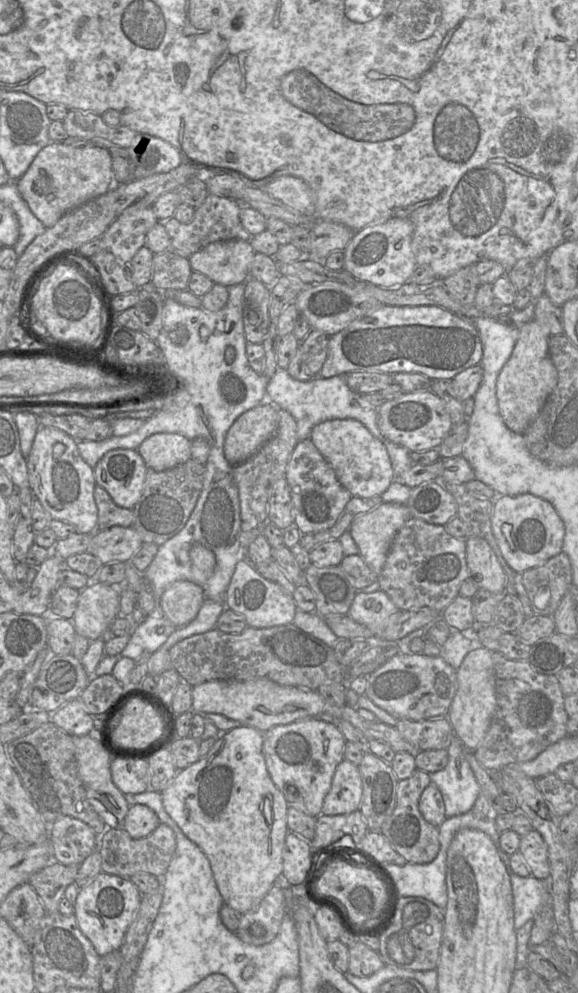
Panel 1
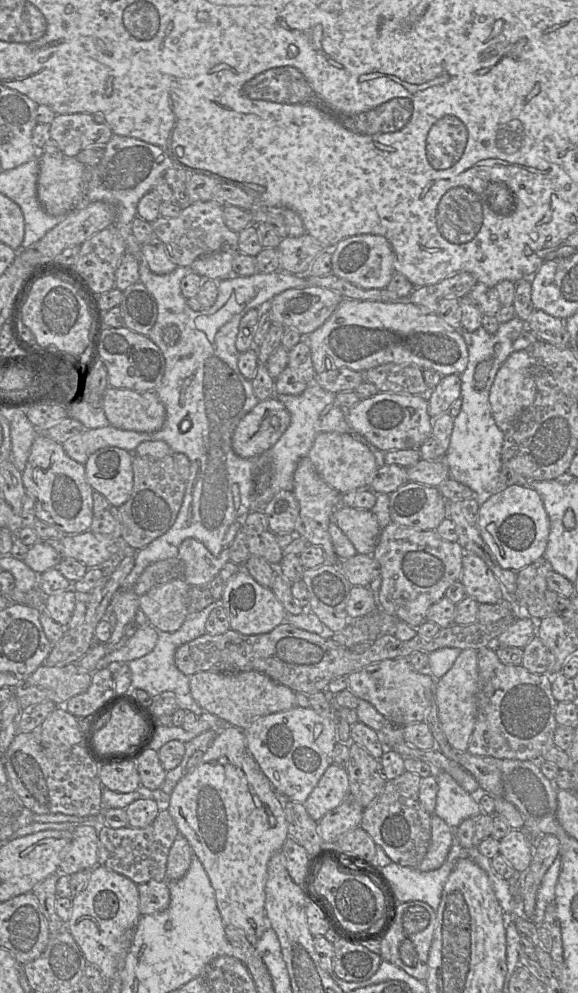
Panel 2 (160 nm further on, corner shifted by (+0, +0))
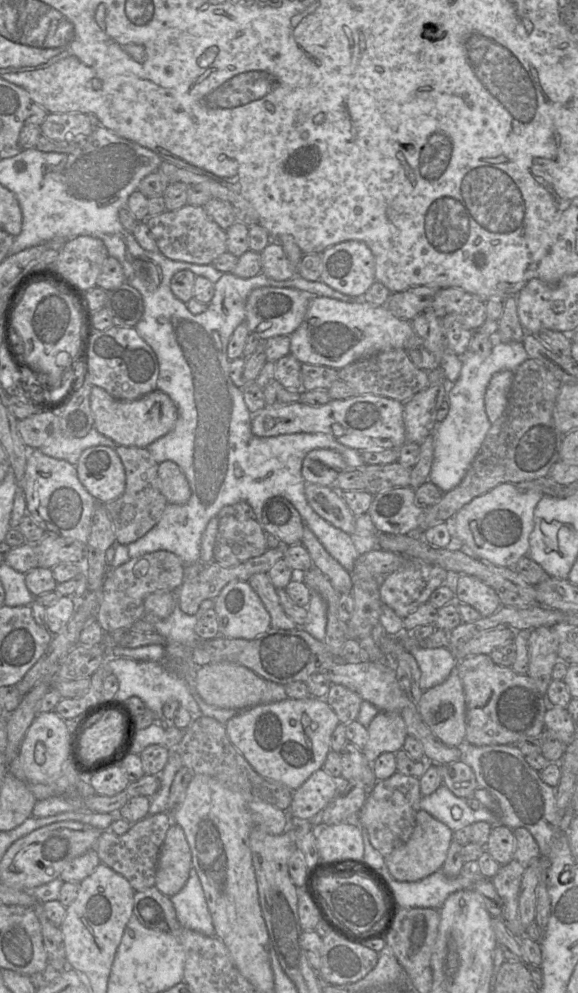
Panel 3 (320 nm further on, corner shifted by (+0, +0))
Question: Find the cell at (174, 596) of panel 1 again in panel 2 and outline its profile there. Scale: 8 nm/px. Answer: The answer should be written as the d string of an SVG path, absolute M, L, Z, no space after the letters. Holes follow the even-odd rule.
M177 578L157 585L139 598L139 608L156 630L176 632L183 625L188 611L191 586Z

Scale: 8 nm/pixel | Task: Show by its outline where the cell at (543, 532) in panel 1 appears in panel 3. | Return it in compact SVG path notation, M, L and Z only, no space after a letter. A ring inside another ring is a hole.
M502 483L489 492L474 498L446 521L454 546L496 566L513 566L521 557L528 555L529 537L535 526L534 510L543 496L536 489L521 491L512 483Z

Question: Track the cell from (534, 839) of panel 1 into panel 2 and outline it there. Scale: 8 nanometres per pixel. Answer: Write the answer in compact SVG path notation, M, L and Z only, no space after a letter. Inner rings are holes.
M511 829L509 833L500 840L499 854L502 855L518 873L525 872L529 868L533 858L533 850L521 829Z

